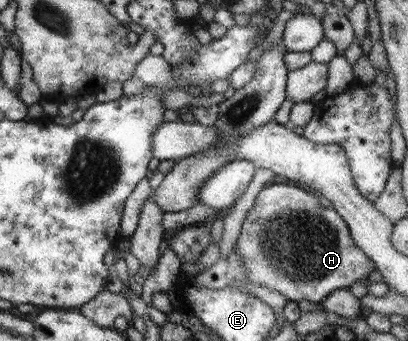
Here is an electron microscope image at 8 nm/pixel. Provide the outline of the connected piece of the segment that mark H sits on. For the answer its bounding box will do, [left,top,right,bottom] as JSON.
[233,183,375,304]

